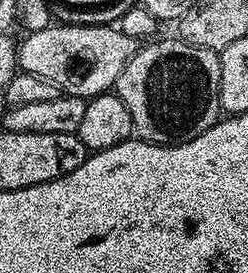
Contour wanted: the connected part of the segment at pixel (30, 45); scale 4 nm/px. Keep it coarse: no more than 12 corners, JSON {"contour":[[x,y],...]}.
{"contour":[[110,27],[31,31],[18,66],[64,95],[107,94],[139,40]]}

